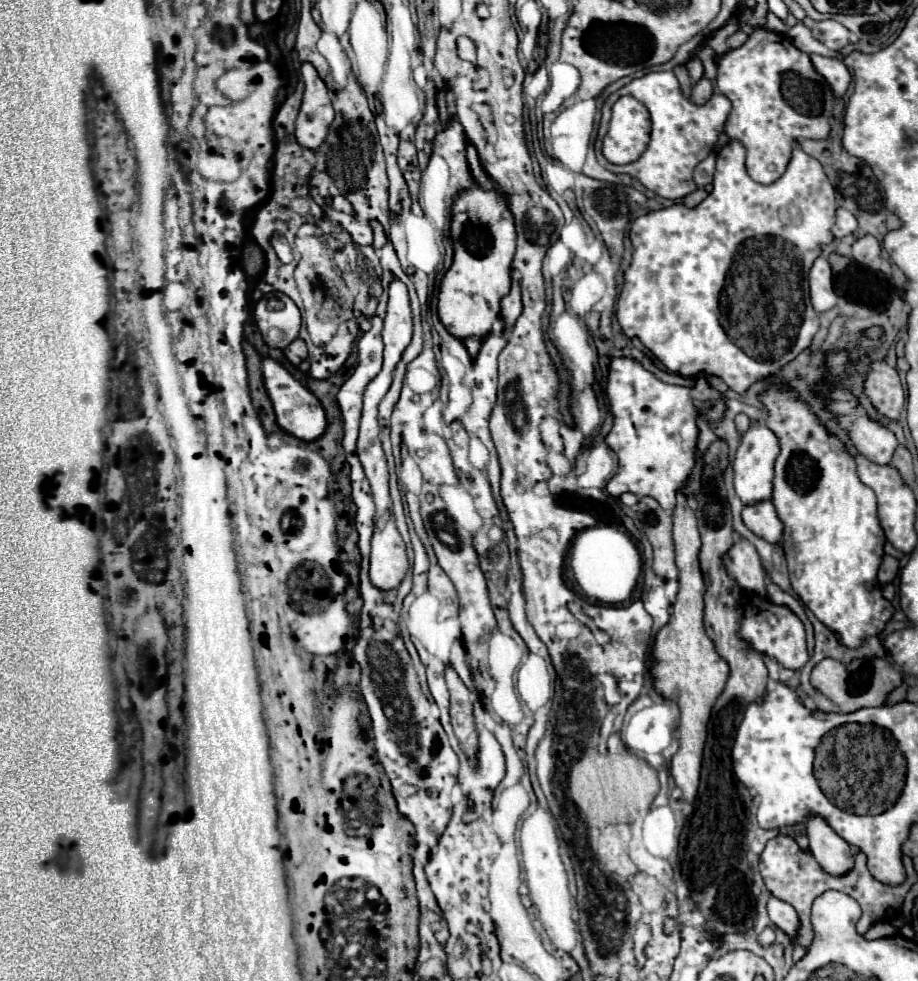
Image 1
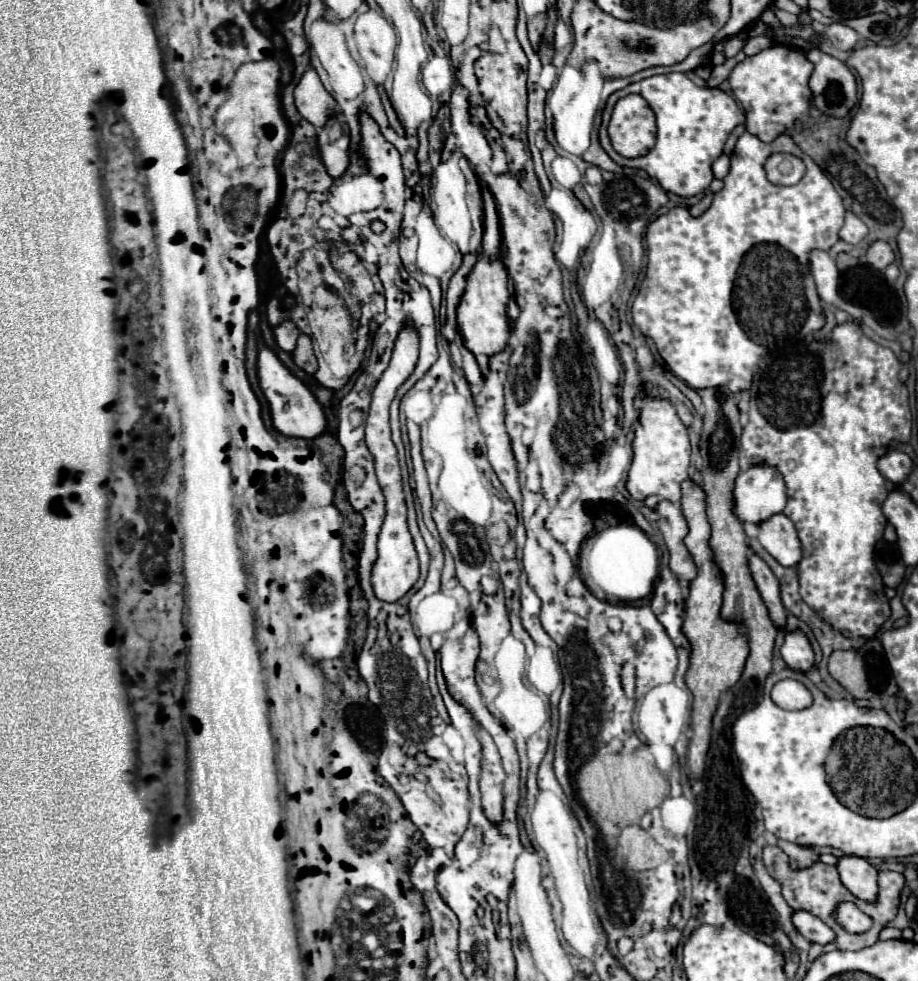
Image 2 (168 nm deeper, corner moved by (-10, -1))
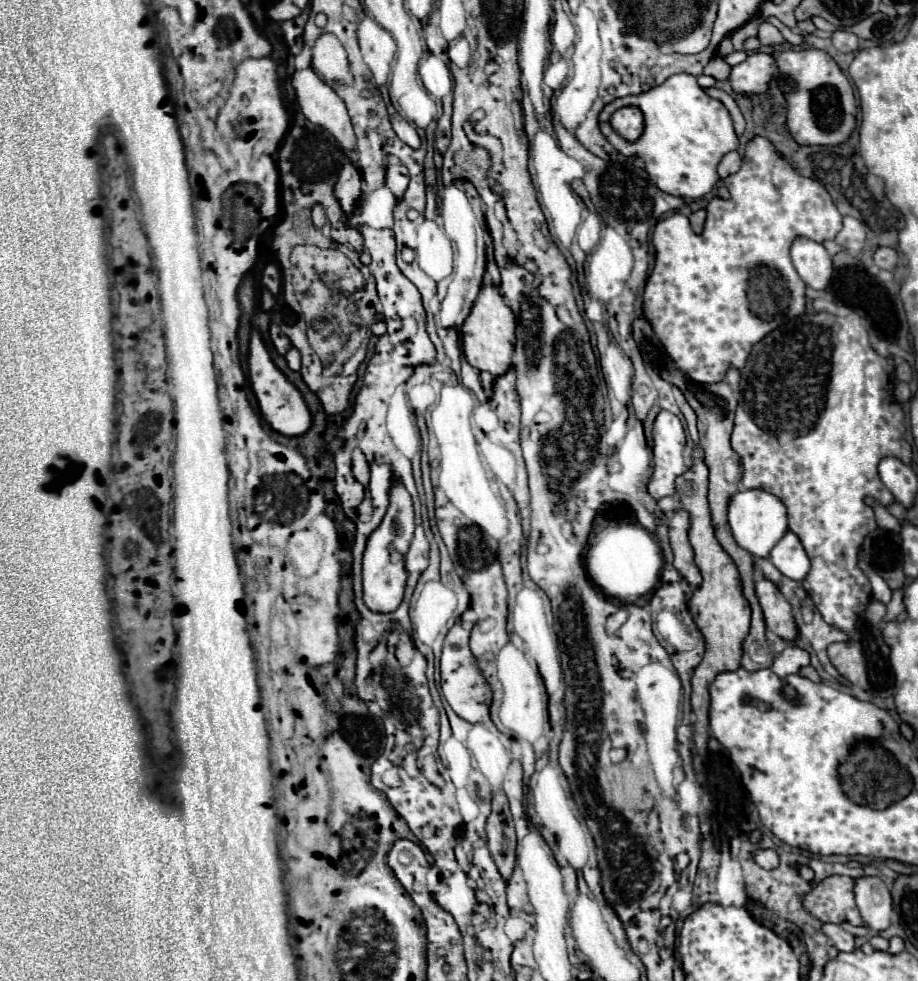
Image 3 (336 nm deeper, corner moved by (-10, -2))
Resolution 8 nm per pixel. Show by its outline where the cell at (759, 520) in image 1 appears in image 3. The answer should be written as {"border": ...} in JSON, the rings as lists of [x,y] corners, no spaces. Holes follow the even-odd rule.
{"border":[[[786,532],[784,538],[770,550],[770,562],[788,578],[804,580],[810,570],[810,560],[802,548],[802,542],[794,532]]]}

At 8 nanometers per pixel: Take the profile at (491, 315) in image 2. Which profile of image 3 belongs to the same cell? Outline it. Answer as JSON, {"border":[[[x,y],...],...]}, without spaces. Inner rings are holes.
{"border":[[[486,284],[482,286],[466,322],[462,324],[462,348],[466,360],[478,368],[478,370],[488,370],[492,376],[500,376],[512,366],[512,354],[514,354],[514,314],[504,304],[502,294],[498,292],[496,284]]]}

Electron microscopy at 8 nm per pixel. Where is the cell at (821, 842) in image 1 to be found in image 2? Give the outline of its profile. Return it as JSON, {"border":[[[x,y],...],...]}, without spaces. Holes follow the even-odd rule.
{"border":[[[842,857],[838,861],[838,873],[844,887],[858,899],[874,903],[878,895],[878,871],[860,857]]]}

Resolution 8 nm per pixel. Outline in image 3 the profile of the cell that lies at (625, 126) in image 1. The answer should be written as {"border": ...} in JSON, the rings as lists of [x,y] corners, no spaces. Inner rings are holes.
{"border":[[[624,106],[612,114],[610,124],[618,136],[628,142],[636,142],[644,132],[644,114],[636,106]]]}

